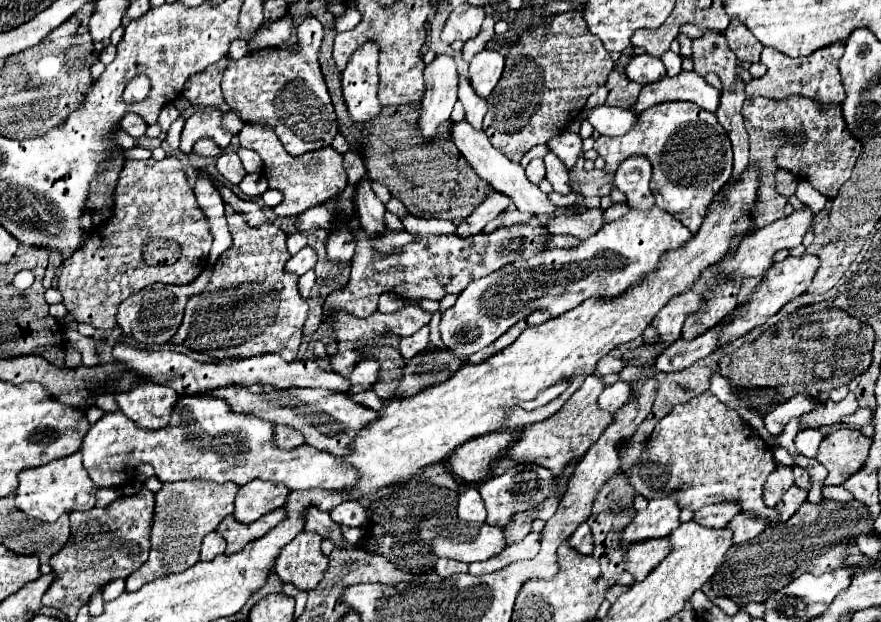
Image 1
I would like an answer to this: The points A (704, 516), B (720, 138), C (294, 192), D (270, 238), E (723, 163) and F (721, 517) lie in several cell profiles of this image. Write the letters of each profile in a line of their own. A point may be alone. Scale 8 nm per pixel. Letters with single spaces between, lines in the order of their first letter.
A F
B E
C
D

